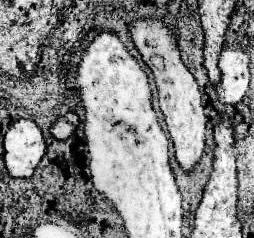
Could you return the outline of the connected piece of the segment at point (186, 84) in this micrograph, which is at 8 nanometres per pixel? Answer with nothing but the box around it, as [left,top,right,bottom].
[130,19,206,171]

